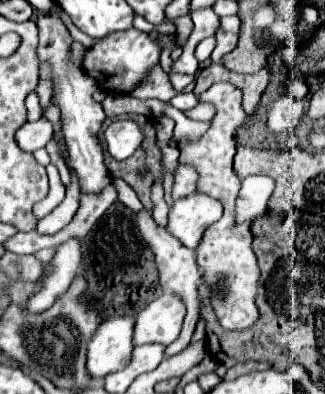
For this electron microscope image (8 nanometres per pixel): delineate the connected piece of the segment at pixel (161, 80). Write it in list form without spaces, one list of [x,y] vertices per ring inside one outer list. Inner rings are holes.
[[[156,65],[156,67],[152,67],[152,71],[148,75],[148,83],[134,89],[130,95],[138,97],[138,99],[154,97],[154,99],[160,99],[160,101],[170,101],[176,95],[176,91],[172,89],[168,75],[160,69],[160,65]]]

